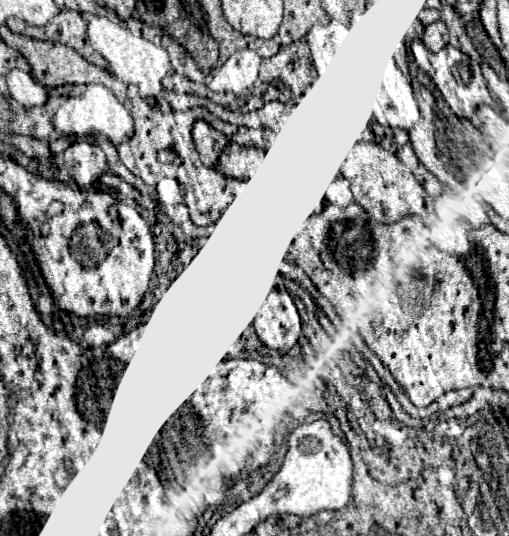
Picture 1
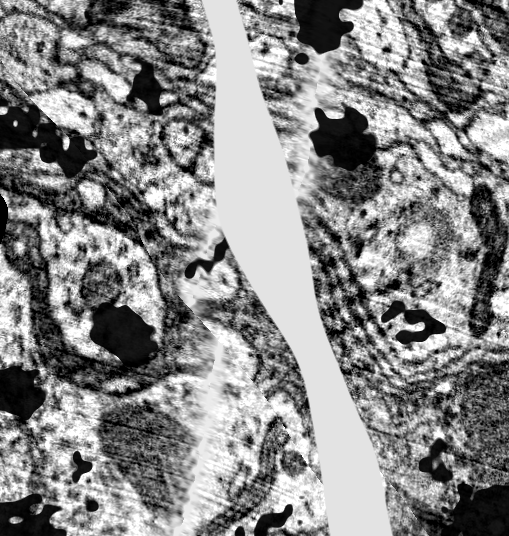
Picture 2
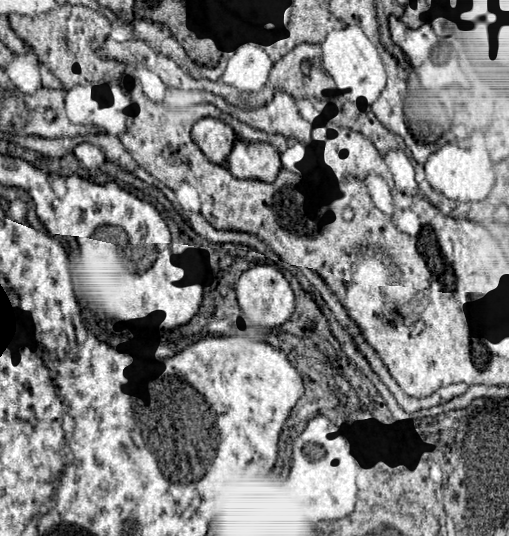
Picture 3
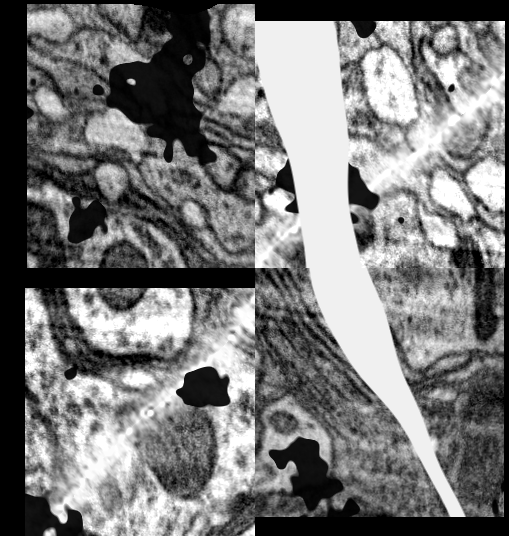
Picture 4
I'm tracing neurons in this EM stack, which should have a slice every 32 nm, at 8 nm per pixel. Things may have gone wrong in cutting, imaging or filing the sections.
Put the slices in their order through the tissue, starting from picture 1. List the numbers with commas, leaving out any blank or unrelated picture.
1, 4, 2, 3

